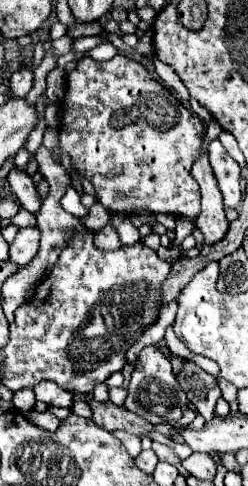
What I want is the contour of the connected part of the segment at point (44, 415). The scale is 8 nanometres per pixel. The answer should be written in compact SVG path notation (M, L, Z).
M32 410L30 414L26 414L28 416L28 420L32 420L36 426L40 426L40 428L44 428L44 430L48 430L48 432L54 432L54 428L60 424L60 420L54 416L54 414L50 414L50 412L36 412L36 410Z

